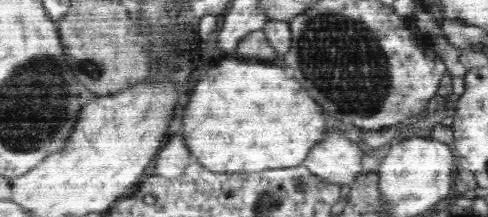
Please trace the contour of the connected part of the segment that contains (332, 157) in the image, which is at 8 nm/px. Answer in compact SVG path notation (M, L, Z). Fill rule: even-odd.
M327 129L326 136L311 148L304 164L325 182L349 184L362 172L363 155L358 144L350 141L343 132Z

